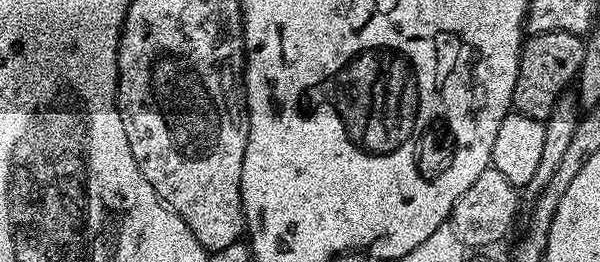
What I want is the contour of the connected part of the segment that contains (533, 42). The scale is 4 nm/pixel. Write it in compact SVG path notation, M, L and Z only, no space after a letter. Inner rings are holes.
M566 31L531 34L520 51L512 109L530 119L545 122L552 115L556 101L569 88L567 85L579 78L583 54L584 41L577 34Z

